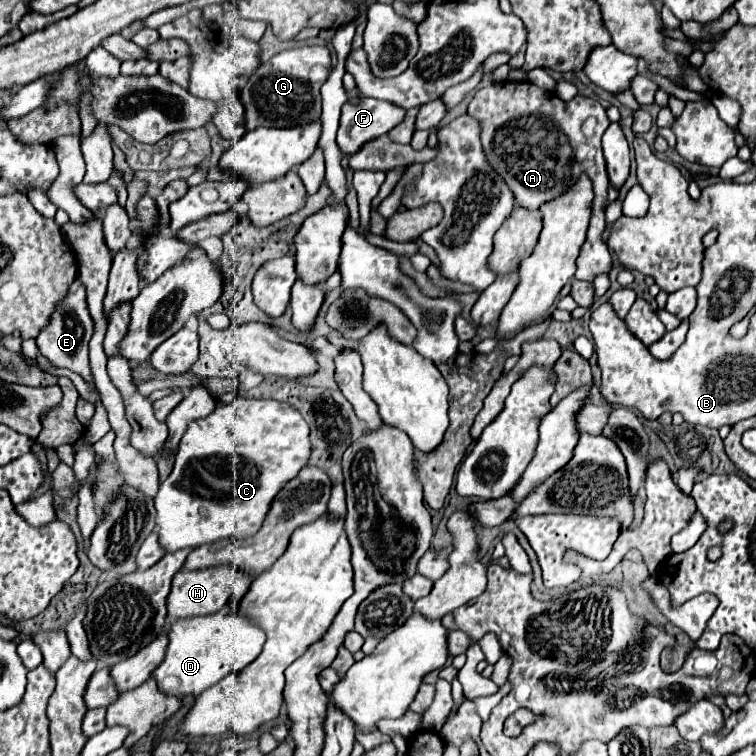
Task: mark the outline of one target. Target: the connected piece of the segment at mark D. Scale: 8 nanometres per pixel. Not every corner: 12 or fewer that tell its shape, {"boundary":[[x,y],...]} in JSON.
{"boundary":[[230,604],[172,622],[152,670],[200,696],[256,660],[264,632]]}

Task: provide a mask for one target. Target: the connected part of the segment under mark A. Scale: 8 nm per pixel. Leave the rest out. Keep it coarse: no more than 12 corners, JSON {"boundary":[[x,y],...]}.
{"boundary":[[532,82],[476,92],[488,164],[524,210],[582,174],[594,202],[576,278],[612,258],[600,102]]}

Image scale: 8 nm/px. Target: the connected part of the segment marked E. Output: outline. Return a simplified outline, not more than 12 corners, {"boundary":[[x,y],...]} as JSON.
{"boundary":[[72,282],[36,342],[54,366],[92,384],[94,326],[82,282]]}

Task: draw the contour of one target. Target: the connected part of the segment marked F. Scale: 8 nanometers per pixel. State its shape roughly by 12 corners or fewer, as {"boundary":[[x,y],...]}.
{"boundary":[[356,96],[342,106],[342,154],[392,130],[406,110]]}

